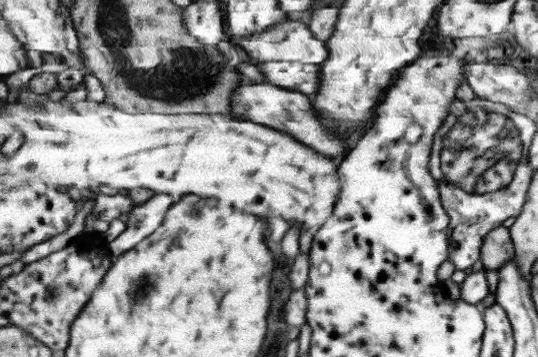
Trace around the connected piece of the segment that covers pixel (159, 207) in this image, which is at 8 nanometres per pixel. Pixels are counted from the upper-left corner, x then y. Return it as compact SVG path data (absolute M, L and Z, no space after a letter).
M156 193L154 199L148 199L136 206L128 215L126 231L118 239L107 244L113 259L134 249L148 235L152 235L162 225L172 205L174 205L174 199L170 195Z

